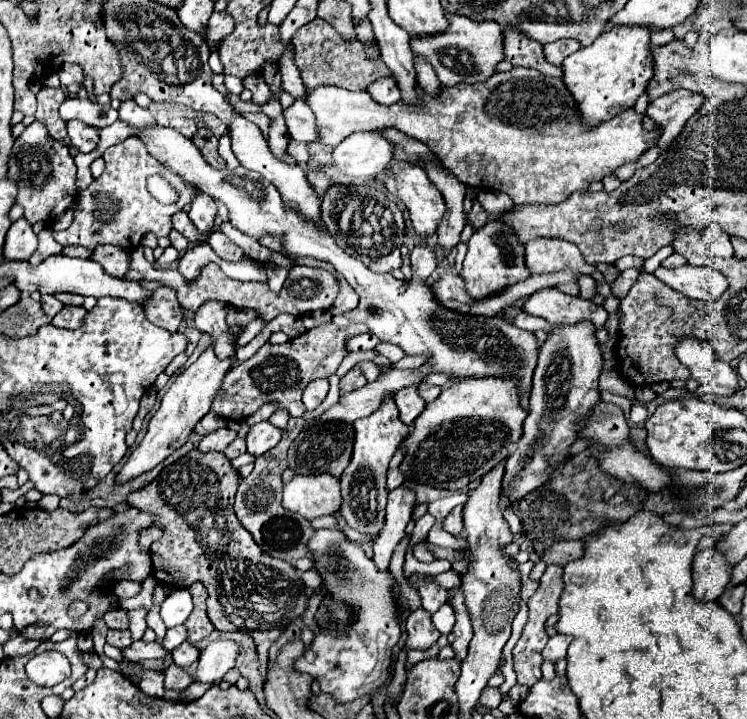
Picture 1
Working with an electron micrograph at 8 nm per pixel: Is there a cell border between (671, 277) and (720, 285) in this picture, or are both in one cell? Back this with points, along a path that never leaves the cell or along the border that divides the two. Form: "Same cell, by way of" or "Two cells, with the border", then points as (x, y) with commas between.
Same cell, by way of (693, 276), (709, 278)

